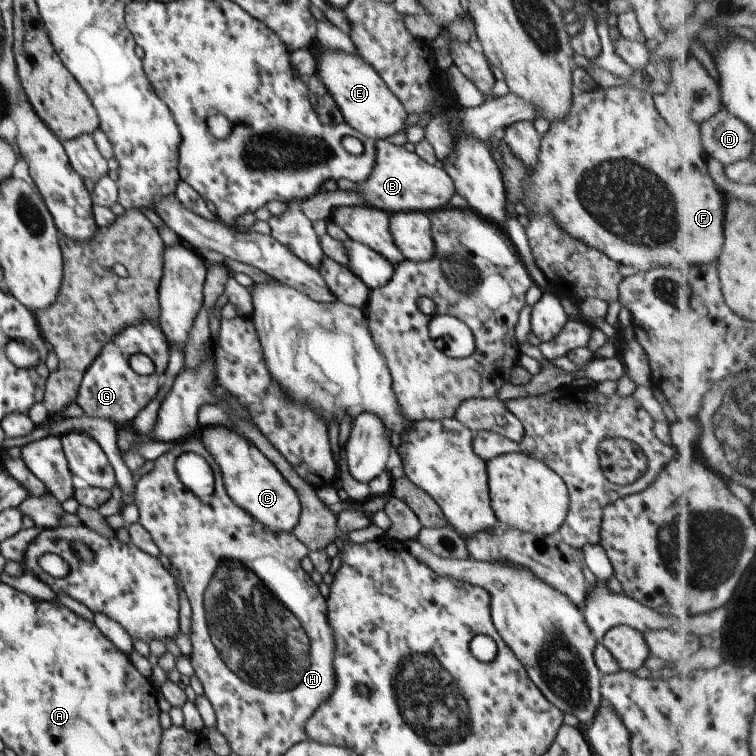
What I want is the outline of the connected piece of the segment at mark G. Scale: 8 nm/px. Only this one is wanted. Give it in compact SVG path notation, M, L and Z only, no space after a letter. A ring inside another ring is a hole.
M136 320L104 344L81 379L76 402L87 416L112 420L118 428L131 425L138 413L156 397L169 360L169 344L159 324L154 326L148 320ZM137 353L148 356L154 364L154 372L149 376L140 376L132 370L130 358Z

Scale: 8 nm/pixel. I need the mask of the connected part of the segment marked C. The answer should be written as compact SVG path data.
M209 425L198 431L206 450L216 460L230 500L260 524L264 524L264 527L268 526L276 532L293 533L299 524L302 506L299 495L276 466L254 444L226 426Z

